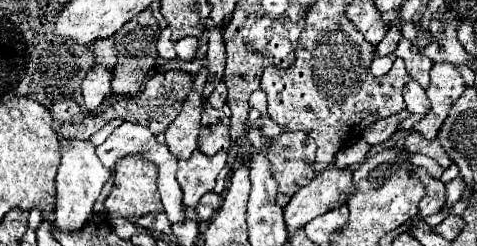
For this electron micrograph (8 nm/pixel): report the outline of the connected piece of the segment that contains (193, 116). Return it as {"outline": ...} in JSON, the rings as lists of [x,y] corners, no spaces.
{"outline":[[[203,67],[195,75],[195,83],[191,93],[187,95],[181,113],[165,131],[167,147],[177,159],[189,159],[191,153],[197,149],[197,135],[201,127],[201,113],[203,113],[203,85],[209,71]]]}

